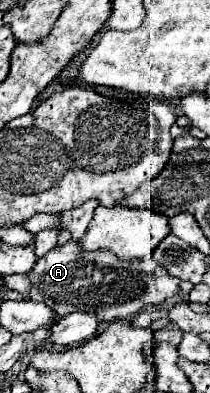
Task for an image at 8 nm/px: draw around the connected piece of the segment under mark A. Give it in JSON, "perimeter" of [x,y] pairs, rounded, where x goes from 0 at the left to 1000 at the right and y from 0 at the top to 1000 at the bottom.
{"perimeter":[[[367,613],[271,623],[243,639],[224,639],[205,654],[186,654],[138,695],[138,715],[148,715],[138,751],[157,766],[214,771],[252,791],[281,791],[281,802],[319,802],[357,791],[471,791],[471,812],[510,822],[557,817],[557,812],[605,812],[662,796],[681,781],[719,771],[776,771],[786,761],[824,756],[824,746],[852,746],[852,720],[824,720],[824,705],[795,700],[795,690],[776,690],[776,679],[757,679],[729,664],[729,654],[595,664],[529,649],[519,639],[443,639],[443,644],[395,639],[376,634]]]}

